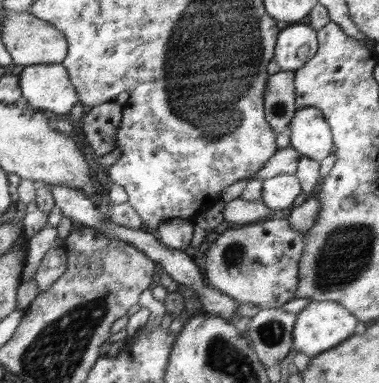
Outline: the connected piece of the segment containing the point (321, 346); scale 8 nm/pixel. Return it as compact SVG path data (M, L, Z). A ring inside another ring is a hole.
M312 301L297 314L292 334L293 349L310 358L321 355L322 352L330 351L350 339L355 334L358 321L357 316L354 316L345 305Z

